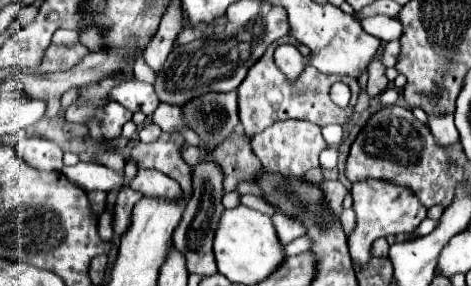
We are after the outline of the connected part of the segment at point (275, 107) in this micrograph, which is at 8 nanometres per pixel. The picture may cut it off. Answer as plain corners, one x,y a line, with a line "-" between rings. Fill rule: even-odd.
283,36
283,38
275,40
265,50
265,54
261,56
261,60
255,62
249,68
245,80
237,88
237,92
239,92
239,118
241,118
241,124
245,128
245,134
247,136
255,136
255,134
263,132
267,126
271,126
273,122
287,120
287,118
307,120
307,122
313,122
317,126
327,126
327,124
341,124
343,126
353,116
353,106
355,106
357,96
359,96
359,84
357,84
357,80
347,80
345,76
341,76
341,78
339,76
327,76
327,74
321,74
317,68
307,66
301,72
301,76
297,78
297,82
289,82
283,76
283,72
273,62
273,52
281,44
293,44
303,56
309,56
309,48
307,46
303,46
301,42
297,42
291,36
-
333,82
345,82
351,88
349,108
339,108
337,104
331,102
329,88
331,88

